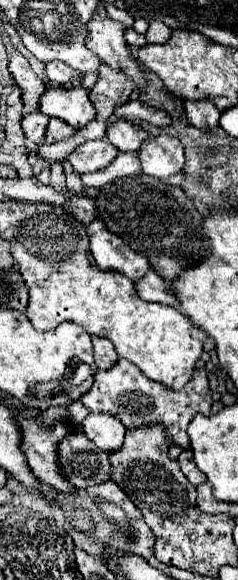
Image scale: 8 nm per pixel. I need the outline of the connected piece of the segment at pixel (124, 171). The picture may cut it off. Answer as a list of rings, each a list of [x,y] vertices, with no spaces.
[[[120,153],[116,157],[114,163],[110,163],[106,169],[100,169],[96,173],[84,173],[80,175],[84,185],[106,185],[106,183],[114,183],[116,179],[124,179],[124,177],[132,177],[142,173],[142,165],[140,165],[140,157],[138,153]]]

